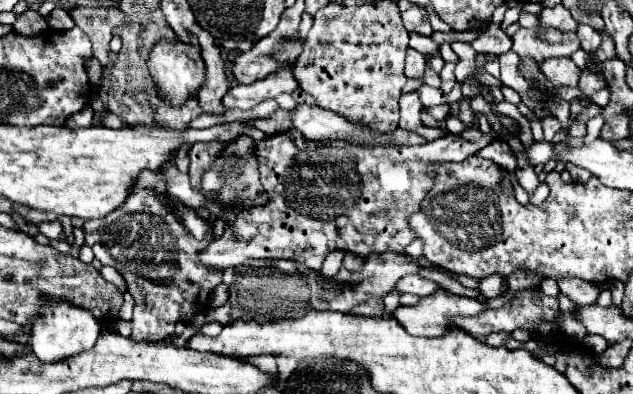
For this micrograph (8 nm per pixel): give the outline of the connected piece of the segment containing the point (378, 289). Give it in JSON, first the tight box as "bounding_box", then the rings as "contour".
{"bounding_box":[334,253,422,305],"contour":[[[384,253],[384,255],[368,255],[366,257],[366,265],[362,271],[348,271],[348,269],[340,269],[338,275],[334,279],[338,281],[348,281],[354,287],[358,287],[356,293],[346,293],[344,297],[350,301],[350,305],[362,303],[362,297],[384,297],[388,295],[398,279],[402,279],[404,275],[410,273],[420,273],[422,265],[404,255],[404,253]]]}

